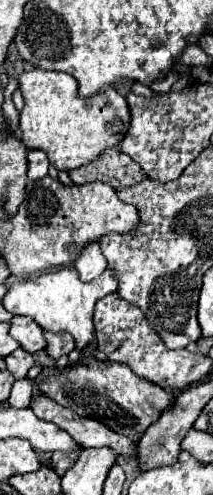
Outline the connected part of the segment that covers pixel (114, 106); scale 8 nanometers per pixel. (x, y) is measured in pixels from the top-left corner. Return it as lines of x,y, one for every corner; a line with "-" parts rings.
31,69
19,75
19,89
25,99
21,111
21,143
31,151
45,151
57,171
73,171
101,157
103,151
119,147
131,125
131,111
121,91
107,87
95,99
81,99
77,81
67,73

